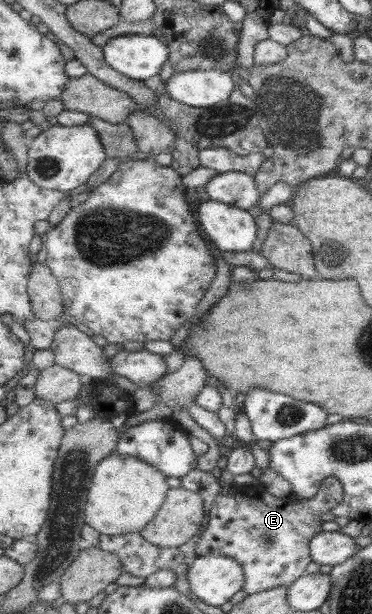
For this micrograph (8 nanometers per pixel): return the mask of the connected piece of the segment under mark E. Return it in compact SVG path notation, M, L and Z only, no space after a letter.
M336 477L324 478L311 499L296 497L295 493L288 496L279 496L268 492L265 487L259 493L249 489L238 489L229 493L221 493L209 511L208 524L205 525L198 540L192 557L209 554L225 554L241 562L245 570L246 583L243 591L247 594L262 592L277 586L291 586L293 582L305 574L307 565L313 561L311 556L311 541L316 533L321 532L321 519L319 515L333 509L343 499L343 486Z

